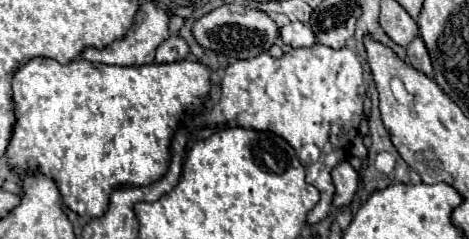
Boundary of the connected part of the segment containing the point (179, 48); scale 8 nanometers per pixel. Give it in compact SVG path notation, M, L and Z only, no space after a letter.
M173 35L169 39L165 39L157 49L155 49L155 63L173 63L173 61L181 61L189 57L189 47L187 43Z

